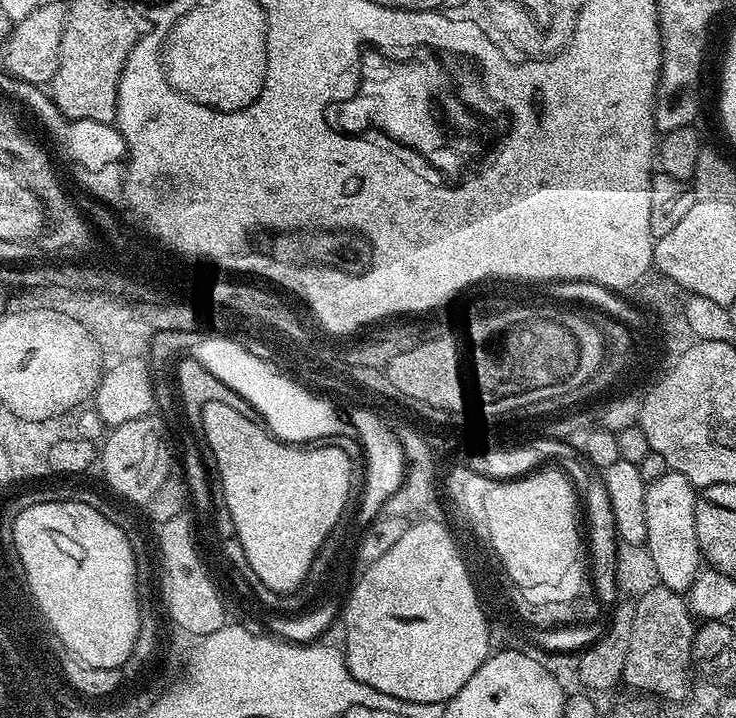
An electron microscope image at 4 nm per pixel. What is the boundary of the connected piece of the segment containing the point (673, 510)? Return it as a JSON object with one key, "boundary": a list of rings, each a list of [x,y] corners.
{"boundary":[[[671,470],[646,490],[646,547],[657,566],[659,583],[681,594],[688,592],[702,568],[696,533],[697,495],[697,488],[686,477]]]}

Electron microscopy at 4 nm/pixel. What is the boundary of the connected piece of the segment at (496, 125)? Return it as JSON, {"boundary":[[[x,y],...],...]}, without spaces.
{"boundary":[[[358,46],[358,54],[354,54],[352,62],[348,64],[348,68],[338,74],[336,84],[330,85],[328,89],[328,98],[334,102],[334,108],[338,110],[340,116],[340,124],[344,124],[344,128],[348,128],[346,136],[348,138],[364,138],[368,144],[372,142],[376,148],[380,148],[382,152],[394,154],[394,156],[406,156],[404,166],[412,168],[416,176],[422,176],[422,180],[426,184],[434,184],[436,188],[446,188],[446,190],[466,190],[468,184],[475,183],[475,179],[482,178],[487,175],[488,170],[498,164],[497,154],[504,153],[508,147],[508,140],[512,138],[512,132],[515,131],[516,123],[515,114],[512,109],[507,109],[488,91],[485,79],[487,71],[482,62],[476,59],[470,59],[464,52],[451,51],[444,48],[442,52],[426,52],[426,50],[396,50],[396,48],[382,48],[378,46]]]}

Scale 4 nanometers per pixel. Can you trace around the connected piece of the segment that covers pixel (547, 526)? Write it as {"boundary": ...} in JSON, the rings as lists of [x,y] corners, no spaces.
{"boundary":[[[543,470],[533,471],[531,474],[523,475],[517,479],[501,479],[499,482],[493,483],[492,489],[484,496],[484,512],[482,512],[482,519],[486,522],[486,526],[492,532],[495,538],[495,546],[500,548],[500,555],[510,560],[510,571],[516,576],[517,580],[524,583],[525,594],[534,594],[540,598],[566,598],[572,594],[575,588],[580,588],[580,567],[586,564],[586,548],[580,540],[576,537],[576,533],[581,533],[582,520],[576,517],[576,497],[578,492],[573,487],[572,481],[563,471],[556,470],[556,472],[542,472]]]}

